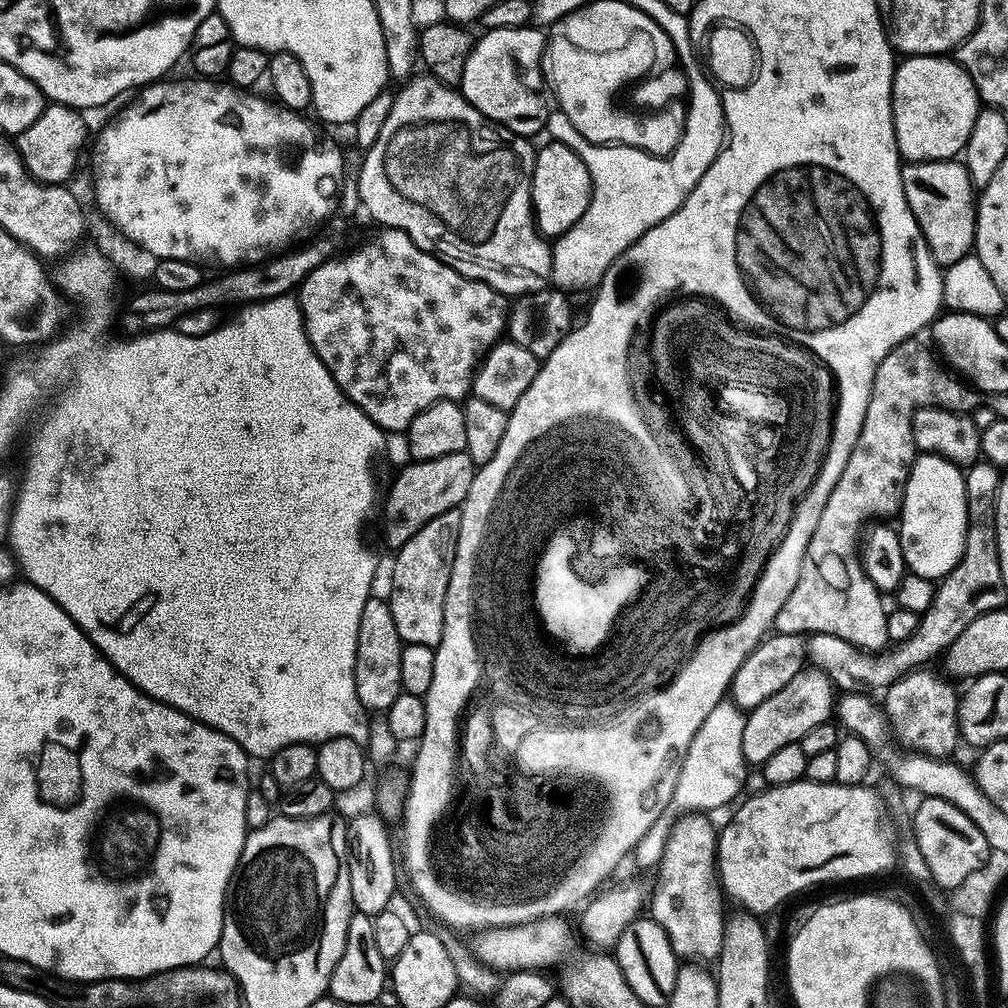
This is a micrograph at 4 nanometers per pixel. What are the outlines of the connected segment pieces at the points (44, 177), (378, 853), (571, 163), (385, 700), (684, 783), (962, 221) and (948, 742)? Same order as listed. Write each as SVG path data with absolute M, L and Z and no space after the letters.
M49 103L38 122L34 122L30 130L15 137L14 143L31 176L44 184L64 184L71 178L76 159L84 148L84 139L89 139L89 136L88 128L77 109L67 108L65 104Z
M375 811L372 812L364 812L361 816L354 817L353 820L349 819L347 825L352 907L355 911L374 917L393 903L392 895L396 892L396 856L392 853L392 840L388 837L388 828L384 825L387 824L385 817Z
M552 140L548 144L536 148L536 161L532 175L532 207L536 218L536 226L541 236L555 238L564 235L586 214L586 206L590 206L592 197L592 179L586 162L570 146Z
M369 598L366 606L362 606L362 618L358 618L358 646L356 647L356 693L362 706L372 714L383 713L398 698L402 682L402 650L404 644L398 634L398 626L394 626L394 614L390 610L387 599Z
M730 698L720 700L710 710L710 715L694 734L687 752L680 763L679 776L672 791L672 802L663 808L663 814L655 819L634 849L638 865L653 869L660 863L665 850L666 838L672 829L674 820L689 811L711 812L726 805L738 792L742 792L748 768L742 754L742 735L747 715Z
M959 159L905 163L900 169L906 202L922 230L936 263L947 266L969 255L976 242L977 189L972 186L968 168Z
M932 670L907 672L901 680L883 689L882 711L887 719L891 735L905 751L945 759L960 742L958 710L960 702L947 679L939 680Z

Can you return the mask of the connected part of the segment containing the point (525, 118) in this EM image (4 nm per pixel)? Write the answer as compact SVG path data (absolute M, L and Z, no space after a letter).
M525 26L489 28L483 35L481 40L479 37L473 43L470 58L466 58L466 70L462 70L458 85L460 95L465 96L483 116L514 130L519 136L532 138L535 132L543 133L550 111L544 74L540 71L545 33L539 27Z

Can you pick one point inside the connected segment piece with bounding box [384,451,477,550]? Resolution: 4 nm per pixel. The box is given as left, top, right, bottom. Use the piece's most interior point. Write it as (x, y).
(422, 490)

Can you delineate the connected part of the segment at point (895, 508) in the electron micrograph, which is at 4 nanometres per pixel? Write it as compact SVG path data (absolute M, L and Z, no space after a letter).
M913 338L894 346L894 350L882 358L874 374L862 434L858 434L858 442L846 462L846 470L842 470L838 486L834 486L826 507L822 509L814 538L810 538L810 546L806 546L798 586L790 590L790 598L786 598L782 610L778 610L774 625L777 633L791 636L817 632L834 634L867 652L881 651L889 643L885 597L876 589L874 582L870 582L864 569L864 523L879 516L895 517L899 513L900 504L904 501L904 487L918 455L912 429L916 412L920 408L945 408L951 412L971 414L982 404L981 393L963 379L955 380L956 376L931 350L920 338Z

